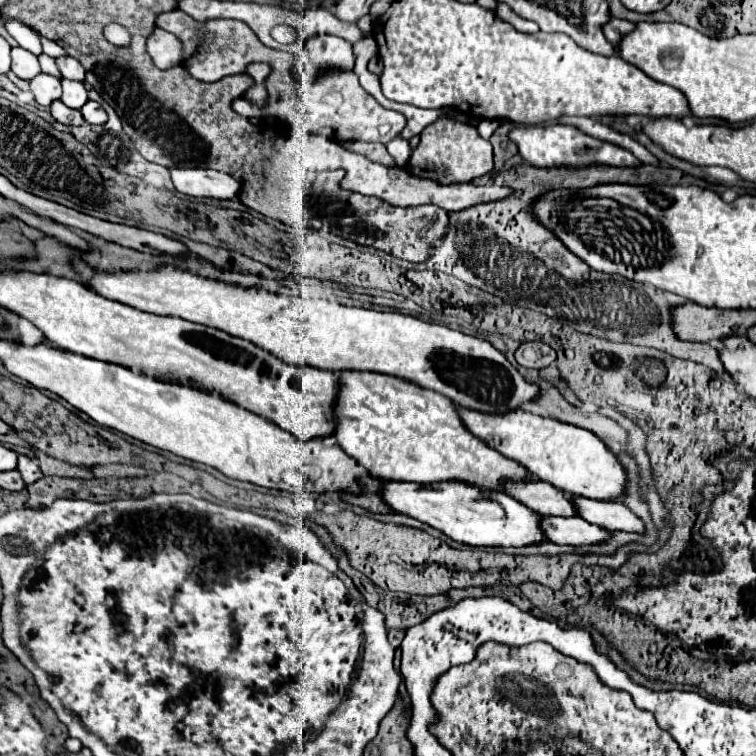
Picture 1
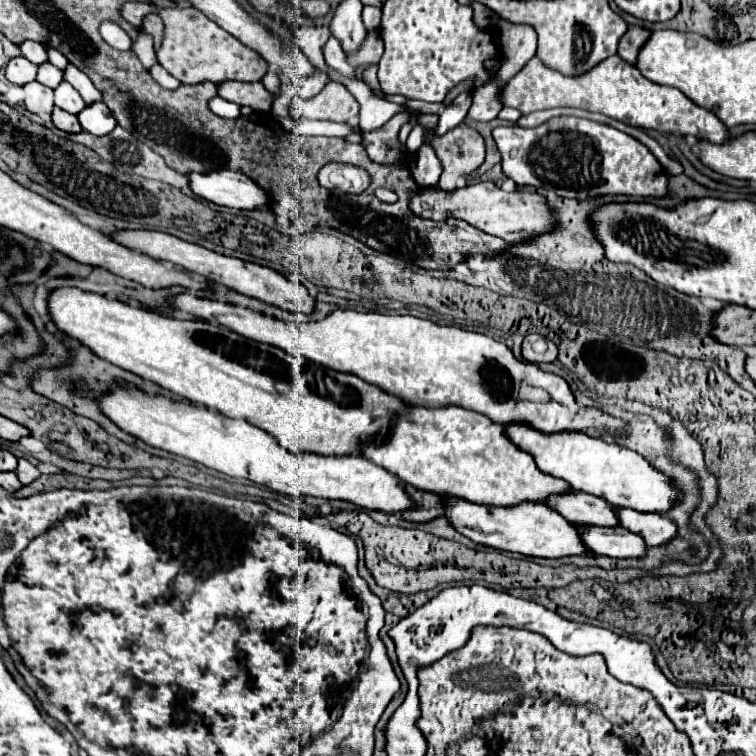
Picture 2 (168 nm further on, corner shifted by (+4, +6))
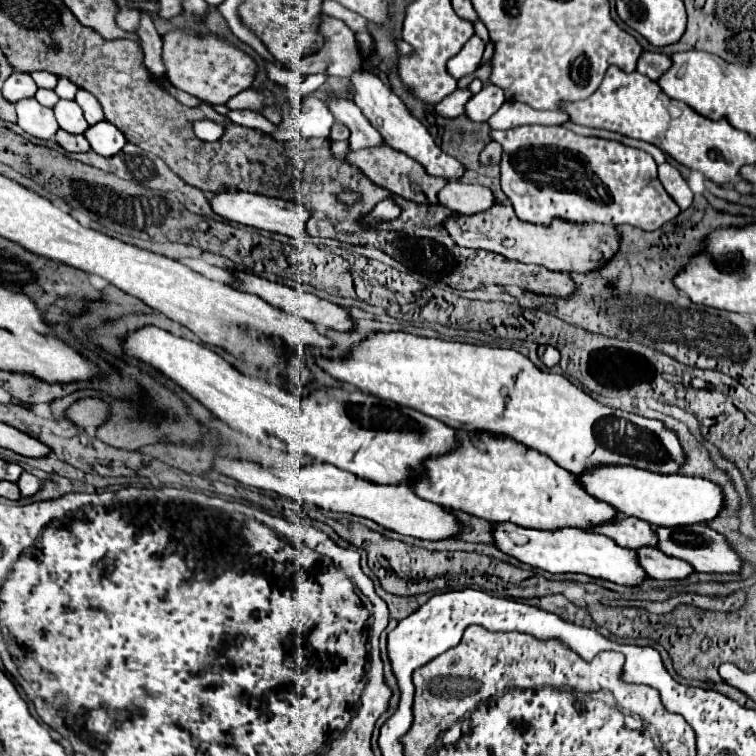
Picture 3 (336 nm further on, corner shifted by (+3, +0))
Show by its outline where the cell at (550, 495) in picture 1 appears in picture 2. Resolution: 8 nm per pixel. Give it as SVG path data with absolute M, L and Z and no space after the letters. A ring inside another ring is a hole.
M586 492L566 494L566 498L554 498L554 502L546 502L546 504L550 508L558 510L568 522L574 522L574 524L606 526L606 528L620 526L614 506L610 506L606 500L586 494Z

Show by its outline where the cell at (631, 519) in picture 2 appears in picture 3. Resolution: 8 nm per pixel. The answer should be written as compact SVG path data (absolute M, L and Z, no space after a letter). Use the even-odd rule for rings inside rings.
M705 524L679 526L679 528L655 528L655 534L659 536L657 548L661 552L665 552L667 556L685 560L697 572L739 572L739 566L741 566L739 556L727 546L721 534L717 534L715 530L711 530Z

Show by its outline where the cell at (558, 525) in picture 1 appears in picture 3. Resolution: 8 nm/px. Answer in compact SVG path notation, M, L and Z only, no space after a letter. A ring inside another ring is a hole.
M639 548L639 564L645 572L657 580L681 580L693 572L693 568L679 560L663 554L659 548Z

